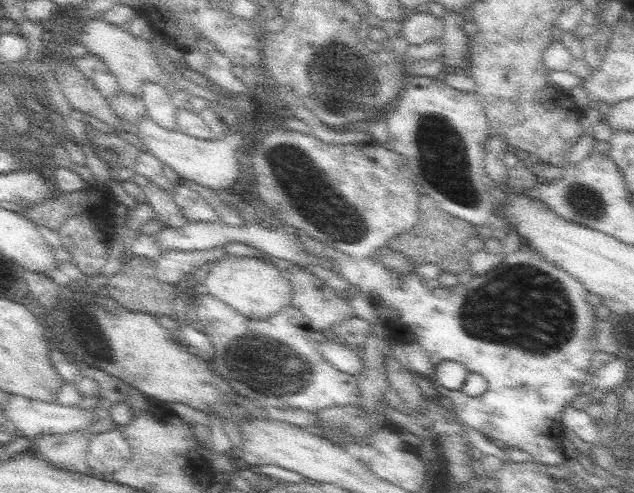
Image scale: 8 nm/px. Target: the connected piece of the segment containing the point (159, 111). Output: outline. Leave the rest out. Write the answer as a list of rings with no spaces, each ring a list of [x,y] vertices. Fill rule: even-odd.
[[[143,83],[141,99],[149,119],[153,119],[159,127],[167,131],[177,129],[177,109],[173,107],[171,93],[167,93],[165,87],[157,83]]]

